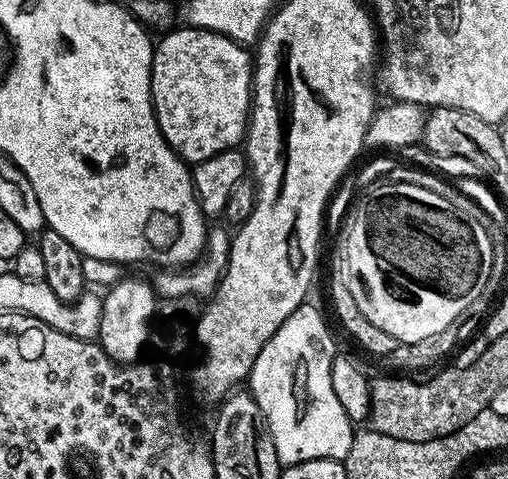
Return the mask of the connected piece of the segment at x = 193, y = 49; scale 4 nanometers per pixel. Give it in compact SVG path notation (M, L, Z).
M180 27L165 31L152 49L152 105L168 145L181 160L195 166L245 139L254 56L245 45L217 32Z

